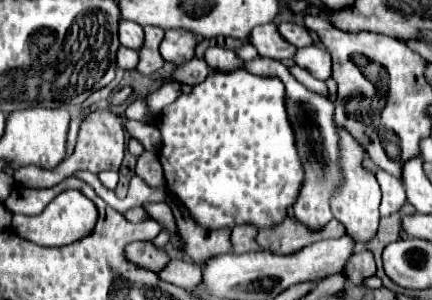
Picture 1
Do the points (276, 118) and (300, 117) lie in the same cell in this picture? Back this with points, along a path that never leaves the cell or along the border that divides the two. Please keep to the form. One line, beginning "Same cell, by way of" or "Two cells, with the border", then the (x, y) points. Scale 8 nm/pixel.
Two cells, with the border (278, 79), (285, 86), (286, 112), (289, 114), (290, 124), (292, 124), (295, 132), (300, 157)

